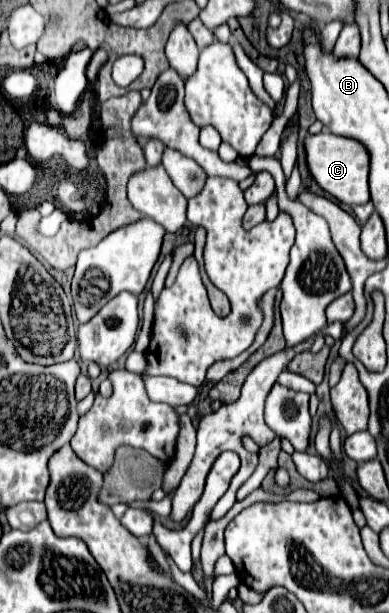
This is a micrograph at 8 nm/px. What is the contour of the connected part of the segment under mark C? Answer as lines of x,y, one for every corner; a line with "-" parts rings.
320,132
314,136
306,136
306,158
310,174
316,178
316,182
340,202
356,206
366,204
370,200
370,154
362,142
336,134
332,136
332,132

